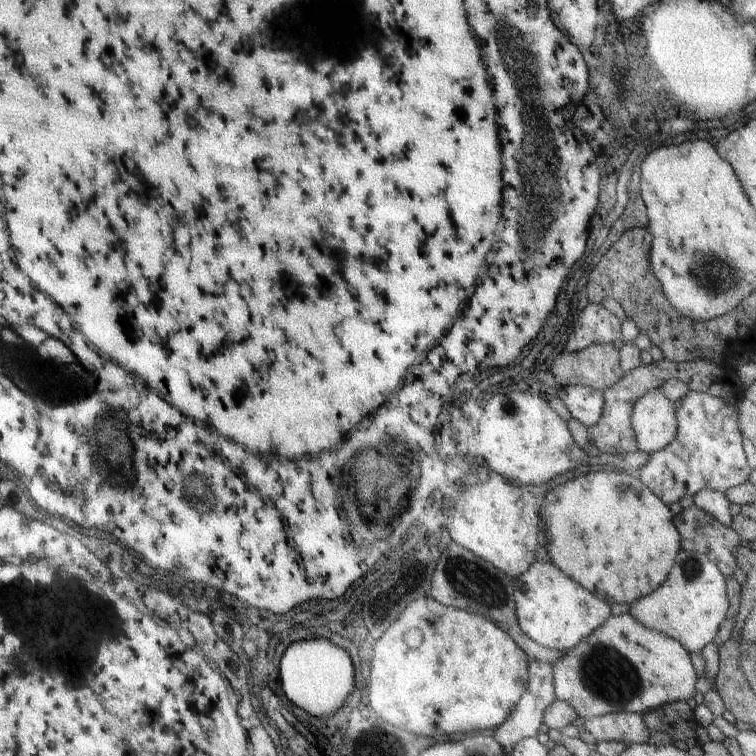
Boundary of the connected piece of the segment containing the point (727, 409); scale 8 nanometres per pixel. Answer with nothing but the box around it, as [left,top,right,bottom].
[634,391,750,505]

